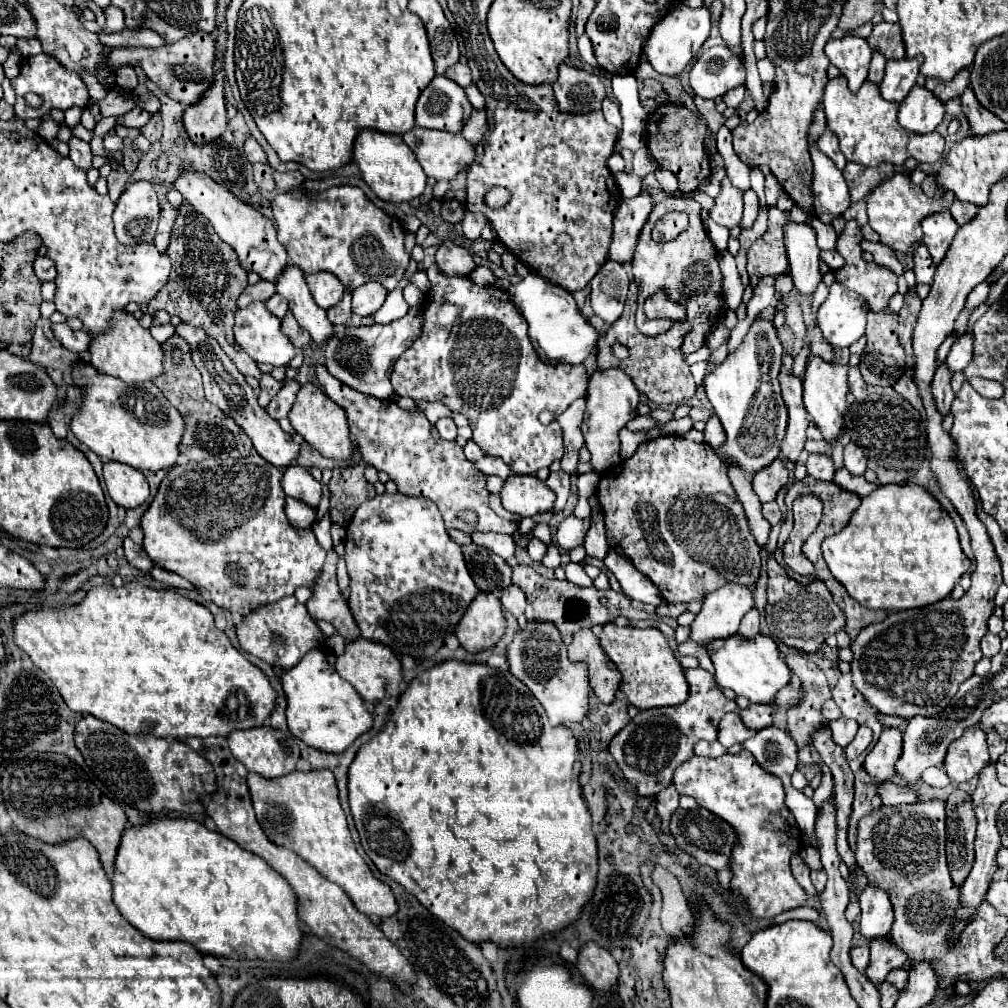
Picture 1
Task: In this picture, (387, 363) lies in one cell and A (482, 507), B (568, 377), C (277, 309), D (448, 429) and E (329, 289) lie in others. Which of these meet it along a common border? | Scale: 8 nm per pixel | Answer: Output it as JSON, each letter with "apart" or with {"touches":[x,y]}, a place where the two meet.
{"A":{"touches":[350,386]},"B":{"touches":[408,347]},"C":"apart","D":"apart","E":"apart"}

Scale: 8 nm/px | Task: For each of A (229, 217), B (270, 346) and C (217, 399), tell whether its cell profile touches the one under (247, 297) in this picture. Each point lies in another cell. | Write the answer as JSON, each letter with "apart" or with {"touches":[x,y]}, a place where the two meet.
{"A":{"touches":[269,280]},"B":{"touches":[251,302]},"C":"apart"}

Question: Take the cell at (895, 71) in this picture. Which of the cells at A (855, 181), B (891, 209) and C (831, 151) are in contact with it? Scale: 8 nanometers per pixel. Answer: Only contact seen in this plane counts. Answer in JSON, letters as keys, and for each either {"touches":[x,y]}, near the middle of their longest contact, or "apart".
{"A":"apart","B":"apart","C":"apart"}

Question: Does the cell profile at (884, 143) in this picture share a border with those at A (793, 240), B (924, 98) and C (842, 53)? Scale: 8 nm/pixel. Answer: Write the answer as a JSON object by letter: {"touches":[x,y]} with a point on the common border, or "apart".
{"A":"apart","B":{"touches":[908,128]},"C":{"touches":[848,85]}}

